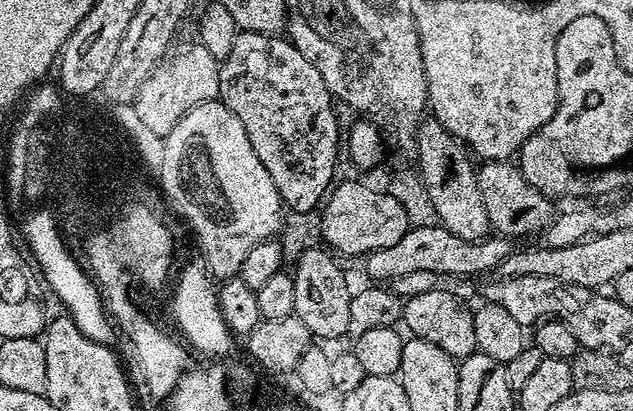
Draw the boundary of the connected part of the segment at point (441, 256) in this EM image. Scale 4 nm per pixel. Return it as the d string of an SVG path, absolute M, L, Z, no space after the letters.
M440 223L410 228L409 232L391 247L368 254L364 258L365 269L374 277L374 282L389 283L394 277L411 275L411 271L435 271L448 273L483 273L487 269L496 270L501 261L514 252L515 245L508 236L490 235L480 239L460 238Z

